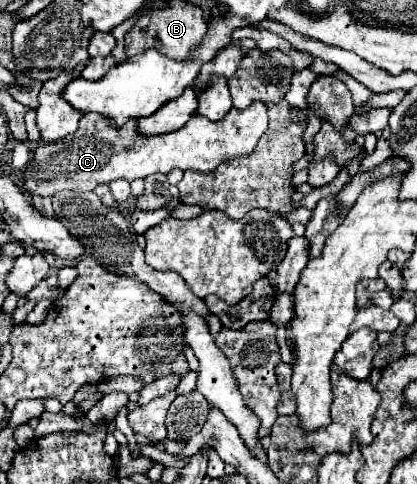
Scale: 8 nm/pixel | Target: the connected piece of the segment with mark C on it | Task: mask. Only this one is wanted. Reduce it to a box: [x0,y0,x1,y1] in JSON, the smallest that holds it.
[23,101,267,197]

